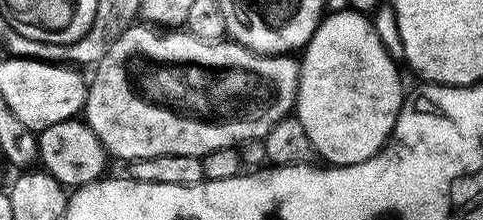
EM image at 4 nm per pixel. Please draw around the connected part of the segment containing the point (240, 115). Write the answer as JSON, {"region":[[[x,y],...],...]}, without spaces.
{"region":[[[143,24],[130,26],[107,48],[106,54],[93,70],[95,71],[93,82],[91,78],[88,83],[83,107],[83,121],[86,126],[90,126],[95,132],[97,139],[104,144],[106,151],[112,157],[114,154],[117,158],[132,160],[134,158],[154,158],[155,156],[167,156],[170,154],[171,156],[195,156],[202,159],[205,155],[215,152],[219,148],[236,147],[238,144],[252,138],[264,139],[265,134],[271,132],[271,128],[275,126],[280,118],[288,118],[294,113],[297,105],[297,85],[301,75],[301,68],[296,57],[257,54],[255,51],[248,50],[246,46],[240,46],[238,42],[232,40],[204,42],[188,32],[167,32],[164,33],[167,34],[165,36],[159,34],[162,33]]]}

